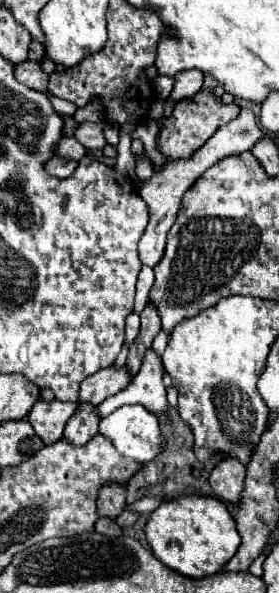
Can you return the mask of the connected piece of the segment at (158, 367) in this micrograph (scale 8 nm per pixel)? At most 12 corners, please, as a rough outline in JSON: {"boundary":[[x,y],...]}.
{"boundary":[[150,347],[140,371],[96,407],[100,417],[140,403],[164,417],[168,401],[162,359]]}

